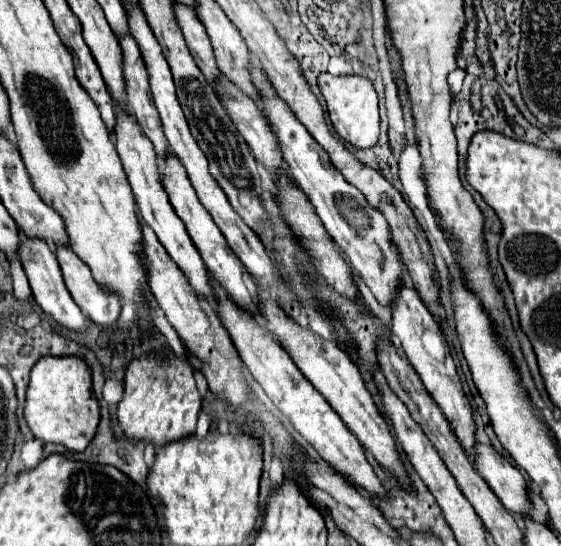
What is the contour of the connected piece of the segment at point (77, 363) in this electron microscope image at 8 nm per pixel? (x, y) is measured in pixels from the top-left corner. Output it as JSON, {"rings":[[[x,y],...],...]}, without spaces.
{"rings":[[[80,356],[38,360],[30,374],[24,416],[38,440],[62,444],[74,452],[84,452],[100,422],[100,404],[92,392],[92,370],[86,360]]]}

